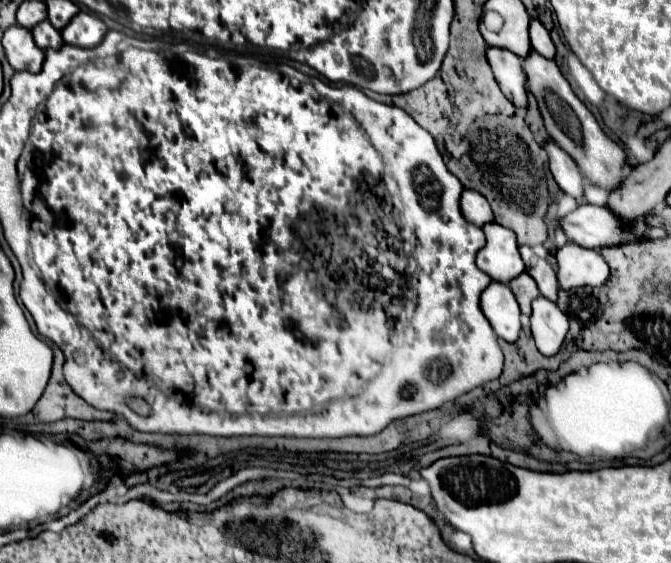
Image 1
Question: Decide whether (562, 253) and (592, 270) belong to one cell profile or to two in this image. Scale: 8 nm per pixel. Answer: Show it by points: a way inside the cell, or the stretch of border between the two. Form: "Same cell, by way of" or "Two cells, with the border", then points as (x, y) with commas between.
Same cell, by way of (591, 273)

